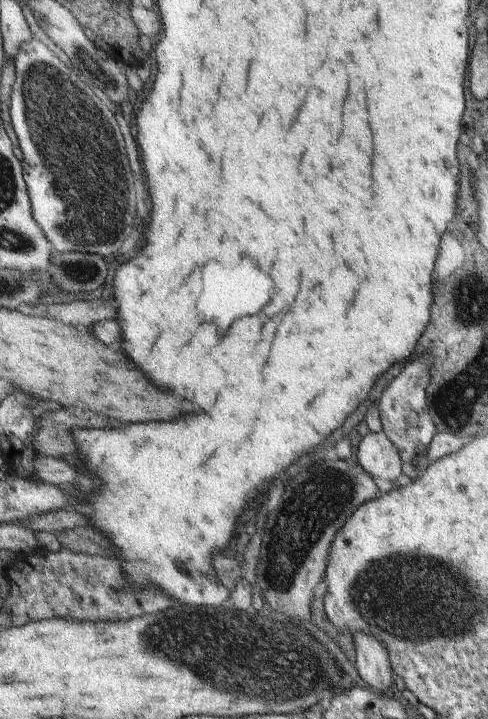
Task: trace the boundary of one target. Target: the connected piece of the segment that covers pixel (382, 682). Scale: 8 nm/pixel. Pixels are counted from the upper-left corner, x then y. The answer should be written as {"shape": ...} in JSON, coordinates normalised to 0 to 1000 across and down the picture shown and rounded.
{"shape":[[[734,880],[723,890],[738,943],[762,961],[789,965],[799,954],[807,954],[805,949],[814,949],[793,904],[775,889],[746,880]]]}

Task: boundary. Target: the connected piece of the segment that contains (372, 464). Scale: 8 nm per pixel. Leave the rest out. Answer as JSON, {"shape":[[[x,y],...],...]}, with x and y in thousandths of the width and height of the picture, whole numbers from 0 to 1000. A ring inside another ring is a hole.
{"shape":[[[756,602],[734,618],[730,643],[762,663],[805,673],[824,669],[824,637],[811,618],[787,604]]]}

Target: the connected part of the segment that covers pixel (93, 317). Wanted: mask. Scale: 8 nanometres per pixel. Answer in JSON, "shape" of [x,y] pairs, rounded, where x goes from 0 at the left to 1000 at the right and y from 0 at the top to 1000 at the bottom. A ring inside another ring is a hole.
{"shape":[[[158,417],[148,420],[100,424],[86,420],[68,427],[68,437],[84,441],[107,441],[137,451],[156,453],[193,453],[205,445],[238,442],[238,417]]]}

